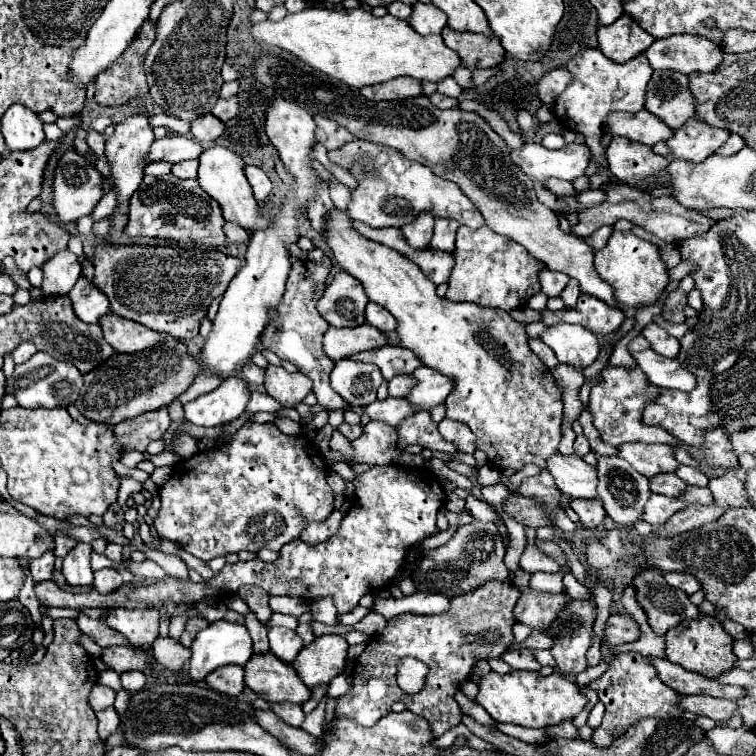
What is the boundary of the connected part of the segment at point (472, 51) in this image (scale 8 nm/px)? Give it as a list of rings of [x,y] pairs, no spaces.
[[[449,26],[443,28],[441,36],[443,36],[445,44],[459,54],[461,64],[465,68],[469,68],[471,72],[495,68],[505,58],[505,50],[501,48],[501,44],[495,36],[489,38],[489,36],[481,36],[481,34],[453,32]]]

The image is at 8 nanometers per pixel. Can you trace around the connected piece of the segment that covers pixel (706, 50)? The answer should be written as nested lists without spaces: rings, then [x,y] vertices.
[[[693,34],[669,36],[649,46],[649,64],[653,70],[677,70],[683,74],[711,72],[721,60],[721,46]]]

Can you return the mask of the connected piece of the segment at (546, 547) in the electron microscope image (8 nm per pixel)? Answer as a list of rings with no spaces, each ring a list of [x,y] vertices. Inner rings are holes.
[[[535,538],[535,543],[540,550],[558,562],[560,566],[568,567],[563,550],[554,542],[541,542]]]

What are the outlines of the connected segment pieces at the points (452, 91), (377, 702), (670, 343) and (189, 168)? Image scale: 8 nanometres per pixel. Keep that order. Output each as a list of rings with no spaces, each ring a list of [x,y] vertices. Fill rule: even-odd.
[[[449,76],[449,78],[443,78],[441,82],[437,82],[437,90],[441,92],[441,94],[447,94],[447,96],[451,96],[451,98],[459,98],[461,96],[461,86]]]
[[[489,582],[477,592],[469,592],[465,596],[457,596],[451,600],[451,610],[443,614],[433,616],[417,616],[417,614],[403,614],[397,618],[391,618],[387,628],[373,636],[363,650],[363,654],[355,660],[353,668],[353,682],[345,696],[337,698],[335,716],[337,718],[351,718],[361,726],[373,726],[377,720],[381,720],[385,714],[389,714],[391,704],[395,700],[401,700],[411,712],[427,718],[431,724],[431,734],[435,738],[443,736],[449,728],[457,726],[463,718],[459,704],[455,702],[455,692],[461,688],[461,684],[469,678],[473,664],[479,658],[495,658],[507,646],[513,642],[511,626],[513,620],[513,608],[519,600],[519,590],[513,584],[501,584],[501,582]],[[485,630],[497,630],[501,638],[497,644],[485,642],[467,642],[465,634],[483,634]],[[413,656],[429,666],[429,674],[425,680],[425,686],[417,694],[407,694],[397,684],[397,662],[401,658]]]
[[[651,322],[645,326],[645,330],[641,332],[649,342],[651,342],[651,348],[661,354],[661,356],[667,356],[667,358],[675,358],[677,352],[679,352],[679,340],[673,338],[667,330],[663,330],[659,324]]]
[[[185,160],[185,162],[173,164],[173,170],[171,172],[177,178],[197,178],[197,166],[199,166],[197,160]]]

